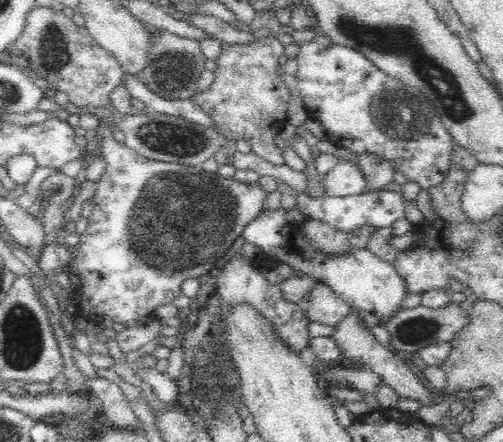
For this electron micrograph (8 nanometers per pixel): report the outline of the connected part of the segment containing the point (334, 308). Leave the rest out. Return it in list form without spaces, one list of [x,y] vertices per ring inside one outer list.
[[[322,282],[316,283],[309,292],[309,299],[302,302],[302,312],[306,312],[306,319],[312,322],[336,326],[346,316],[350,316],[352,308],[338,298],[329,286]]]

